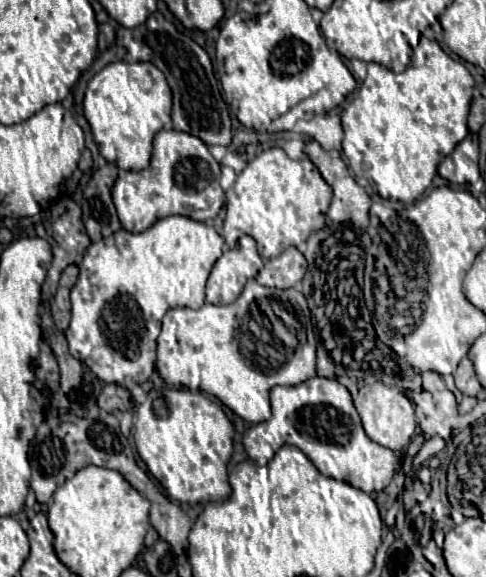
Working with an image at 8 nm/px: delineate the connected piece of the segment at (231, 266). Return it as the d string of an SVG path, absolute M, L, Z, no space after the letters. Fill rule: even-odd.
M239 248L225 250L215 262L207 280L207 302L209 304L231 304L241 294L245 282L255 278L261 268L259 258L247 258Z

